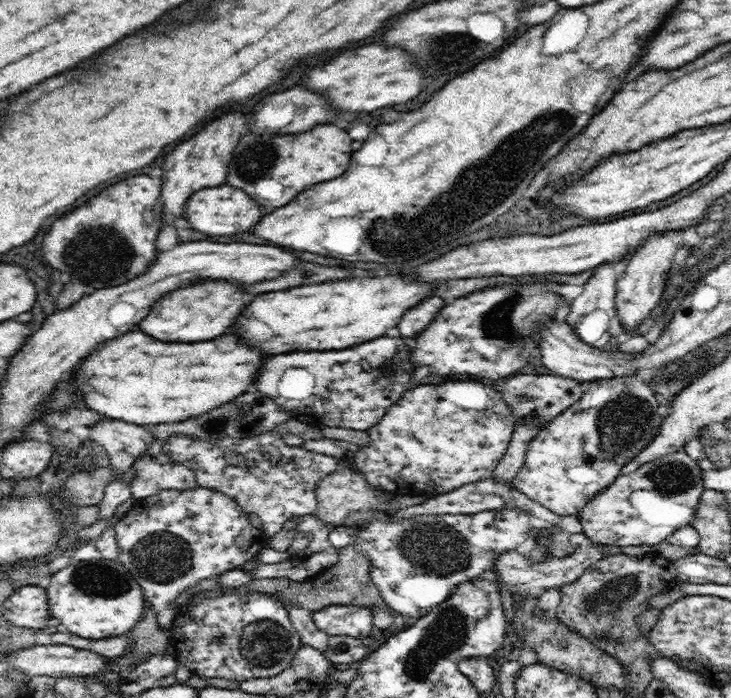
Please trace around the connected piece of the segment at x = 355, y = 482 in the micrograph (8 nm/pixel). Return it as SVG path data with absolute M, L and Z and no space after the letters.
M345 467L330 474L318 484L318 488L316 488L318 510L310 516L318 517L329 525L339 527L346 516L355 512L369 511L371 509L388 512L391 508L391 500L381 498L380 492L381 490L370 485L360 472L352 471L352 467Z

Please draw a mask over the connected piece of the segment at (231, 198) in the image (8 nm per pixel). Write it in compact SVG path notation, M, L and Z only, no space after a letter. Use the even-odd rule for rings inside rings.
M228 184L198 190L196 194L192 194L186 206L186 220L190 222L190 226L210 236L232 236L236 234L238 224L240 224L240 234L248 232L256 222L260 222L260 218L262 218L262 208L244 190L236 190Z

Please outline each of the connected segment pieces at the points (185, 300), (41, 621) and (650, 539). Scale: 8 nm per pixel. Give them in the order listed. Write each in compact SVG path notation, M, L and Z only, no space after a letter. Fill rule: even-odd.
M220 280L190 286L190 290L177 288L152 305L152 312L148 312L144 322L140 322L140 328L164 342L200 342L208 338L218 338L244 310L242 296L244 292L236 284Z
M24 586L16 589L5 601L4 618L14 626L39 630L46 626L48 618L47 592L40 586Z
M677 451L675 454L658 458L643 466L633 467L617 477L611 485L596 494L596 497L592 498L592 501L582 508L578 517L583 532L595 544L622 547L640 544L647 544L652 547L660 544L679 528L691 524L692 519L696 516L701 494L705 491L702 483L703 471L700 469L700 464L684 451Z

